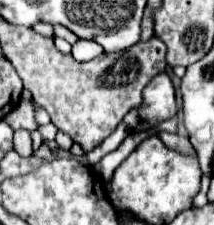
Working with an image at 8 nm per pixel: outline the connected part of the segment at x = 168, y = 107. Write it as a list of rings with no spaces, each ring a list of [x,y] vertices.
[[[166,72],[156,74],[144,88],[144,102],[138,108],[140,120],[144,124],[160,124],[176,116],[176,112],[178,106],[176,106],[176,94],[170,76]]]

